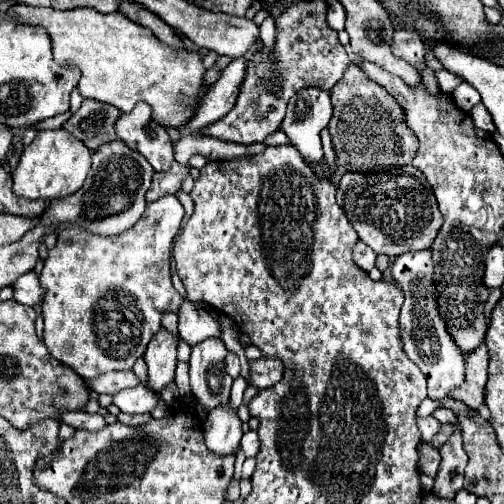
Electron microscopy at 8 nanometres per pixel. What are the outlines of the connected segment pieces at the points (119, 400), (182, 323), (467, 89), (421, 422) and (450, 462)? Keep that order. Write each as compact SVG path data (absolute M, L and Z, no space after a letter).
M134 386L112 396L112 402L126 414L148 414L156 406L156 400L158 396L144 386Z
M184 298L184 302L178 308L178 332L180 338L190 346L200 340L206 340L208 336L216 336L216 338L222 336L220 322L188 298Z
M464 82L456 86L456 90L452 92L452 96L454 96L456 104L460 104L460 108L464 108L466 112L472 110L480 102L480 94L470 84L464 84Z
M432 416L418 418L418 430L420 430L420 434L422 434L422 440L424 440L424 442L430 442L430 440L436 436L438 428L440 428L440 424L438 424Z
M458 426L454 428L454 434L448 438L448 442L440 448L440 454L442 462L432 492L438 498L452 500L456 492L464 486L464 466L466 466L466 452L462 450L462 432Z

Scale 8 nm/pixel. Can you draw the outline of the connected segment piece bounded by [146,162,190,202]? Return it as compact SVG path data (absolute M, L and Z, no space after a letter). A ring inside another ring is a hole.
M178 162L172 164L172 168L168 172L154 172L152 176L152 184L146 192L146 202L154 202L166 194L176 194L180 190L182 180L190 174L188 166L182 166Z

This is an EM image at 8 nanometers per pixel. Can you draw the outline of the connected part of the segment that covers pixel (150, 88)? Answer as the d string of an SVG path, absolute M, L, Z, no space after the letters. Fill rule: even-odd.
M14 6L8 16L12 20L32 26L44 26L52 36L54 58L60 64L76 64L82 70L82 78L78 82L78 90L84 98L94 98L106 104L116 106L122 112L130 112L136 102L146 102L152 108L154 122L164 128L182 128L186 126L200 106L200 92L204 88L204 56L184 48L176 50L168 44L162 44L148 28L128 20L122 12L102 14L94 8L74 8L74 10L54 10L54 8L34 8L34 6Z

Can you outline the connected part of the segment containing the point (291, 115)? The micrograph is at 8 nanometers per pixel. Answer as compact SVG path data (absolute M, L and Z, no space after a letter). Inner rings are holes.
M316 86L302 88L290 98L282 130L306 160L316 162L324 156L320 132L328 126L330 118L330 92Z

